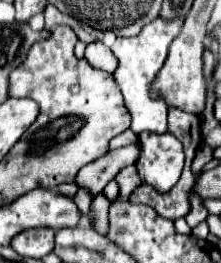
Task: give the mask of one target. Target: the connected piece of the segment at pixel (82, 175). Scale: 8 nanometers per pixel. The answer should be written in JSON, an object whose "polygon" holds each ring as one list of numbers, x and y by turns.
{"polygon":[[133,142,133,144,125,146,125,148,111,150,103,158,83,166,77,172,75,184,79,188,85,188,91,196,97,196,117,176,117,172,121,168,125,168,129,164,135,164,137,158,139,158,139,142]]}

